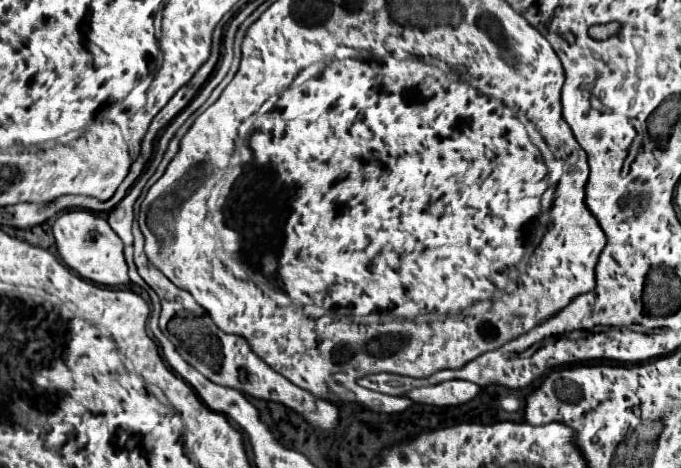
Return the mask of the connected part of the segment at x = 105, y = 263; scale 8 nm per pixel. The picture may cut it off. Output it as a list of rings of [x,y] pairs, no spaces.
[[[67,211],[53,223],[53,237],[61,259],[81,277],[109,287],[129,283],[127,263],[123,259],[123,241],[113,233],[105,219],[99,219],[87,211]]]

